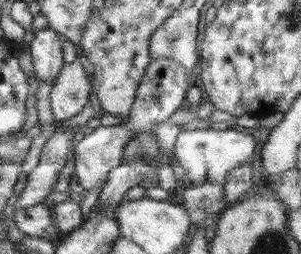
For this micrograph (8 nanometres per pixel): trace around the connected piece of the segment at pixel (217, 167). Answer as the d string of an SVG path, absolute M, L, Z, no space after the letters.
M191 126L178 134L175 157L180 166L188 172L189 184L202 185L213 182L225 186L227 174L245 165L247 161L257 159L263 145L257 133L243 134L236 127L226 130L205 130L199 126Z

